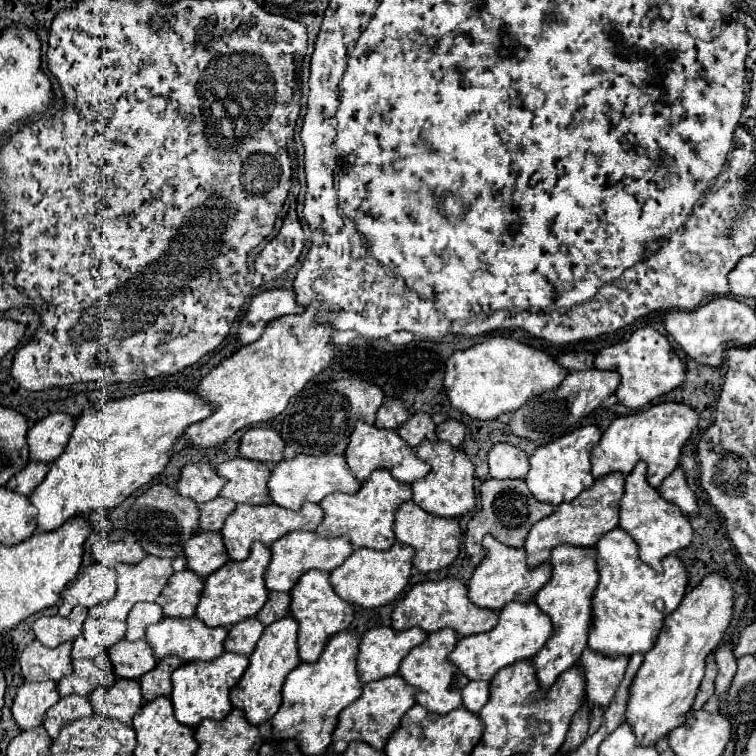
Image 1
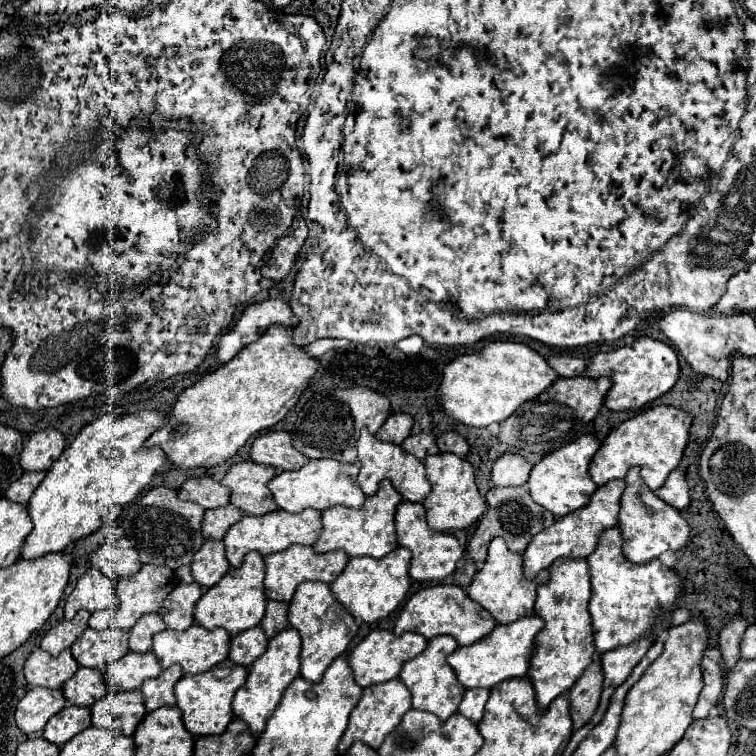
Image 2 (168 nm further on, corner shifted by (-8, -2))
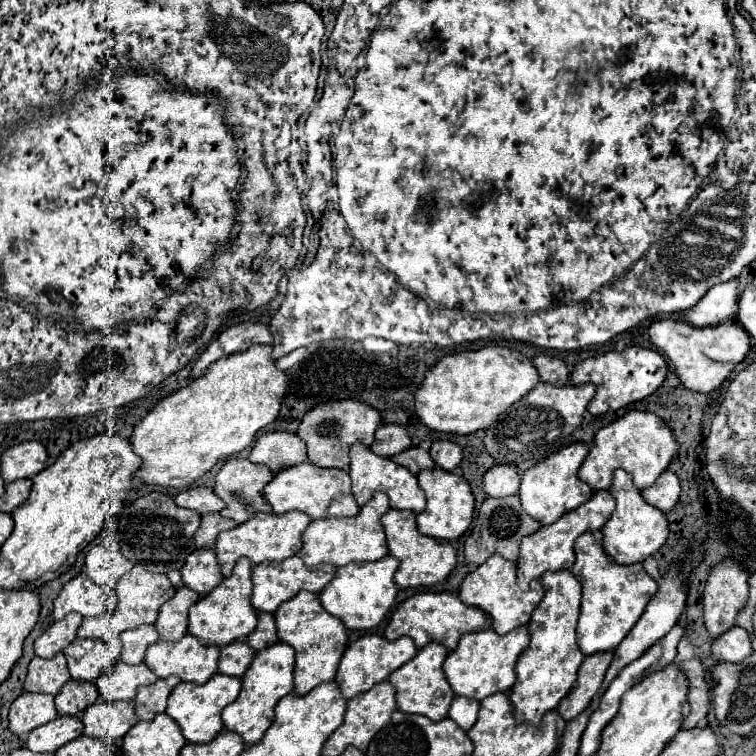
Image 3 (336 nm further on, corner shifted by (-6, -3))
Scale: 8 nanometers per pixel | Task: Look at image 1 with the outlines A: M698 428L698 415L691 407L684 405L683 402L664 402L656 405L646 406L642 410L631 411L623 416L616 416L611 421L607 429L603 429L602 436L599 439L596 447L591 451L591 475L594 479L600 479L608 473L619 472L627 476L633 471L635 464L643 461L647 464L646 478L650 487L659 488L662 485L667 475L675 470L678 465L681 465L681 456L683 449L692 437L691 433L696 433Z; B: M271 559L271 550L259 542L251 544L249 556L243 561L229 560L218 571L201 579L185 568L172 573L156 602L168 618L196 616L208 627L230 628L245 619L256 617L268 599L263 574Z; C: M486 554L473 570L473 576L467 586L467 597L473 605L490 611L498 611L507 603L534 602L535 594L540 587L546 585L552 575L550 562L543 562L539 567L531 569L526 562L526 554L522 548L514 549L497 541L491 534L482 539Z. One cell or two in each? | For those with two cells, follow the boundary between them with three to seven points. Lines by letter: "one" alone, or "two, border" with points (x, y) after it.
A: one
B: two, border (204, 580), (199, 600), (194, 610), (195, 615)
C: one

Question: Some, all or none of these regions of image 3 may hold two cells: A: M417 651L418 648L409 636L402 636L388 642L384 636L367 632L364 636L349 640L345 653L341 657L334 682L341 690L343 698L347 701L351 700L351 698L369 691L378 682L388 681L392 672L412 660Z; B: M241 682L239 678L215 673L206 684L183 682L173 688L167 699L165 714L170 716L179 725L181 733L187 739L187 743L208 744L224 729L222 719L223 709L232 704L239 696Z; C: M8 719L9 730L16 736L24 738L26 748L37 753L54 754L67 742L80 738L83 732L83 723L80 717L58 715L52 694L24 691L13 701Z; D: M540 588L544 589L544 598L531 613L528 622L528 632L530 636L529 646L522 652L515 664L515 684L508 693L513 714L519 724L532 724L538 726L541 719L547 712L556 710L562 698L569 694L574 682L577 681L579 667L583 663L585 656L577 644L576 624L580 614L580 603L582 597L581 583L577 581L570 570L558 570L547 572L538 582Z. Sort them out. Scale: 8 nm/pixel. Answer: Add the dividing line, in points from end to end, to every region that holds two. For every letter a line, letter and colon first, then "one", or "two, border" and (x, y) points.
A: one
B: one
C: two, border (58, 716), (35, 727), (24, 738)
D: one

